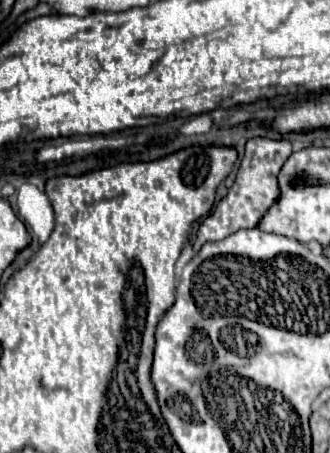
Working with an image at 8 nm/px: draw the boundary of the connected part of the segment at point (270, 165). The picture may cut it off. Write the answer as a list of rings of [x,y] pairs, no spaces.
[[[250,138],[246,142],[246,154],[242,158],[240,170],[236,174],[236,180],[228,194],[214,206],[212,214],[200,222],[200,228],[196,232],[194,240],[194,252],[198,254],[200,248],[206,242],[222,240],[238,230],[244,228],[256,228],[270,206],[276,204],[280,198],[280,186],[278,186],[278,172],[286,158],[292,154],[292,144],[286,140],[270,140],[270,138]]]

